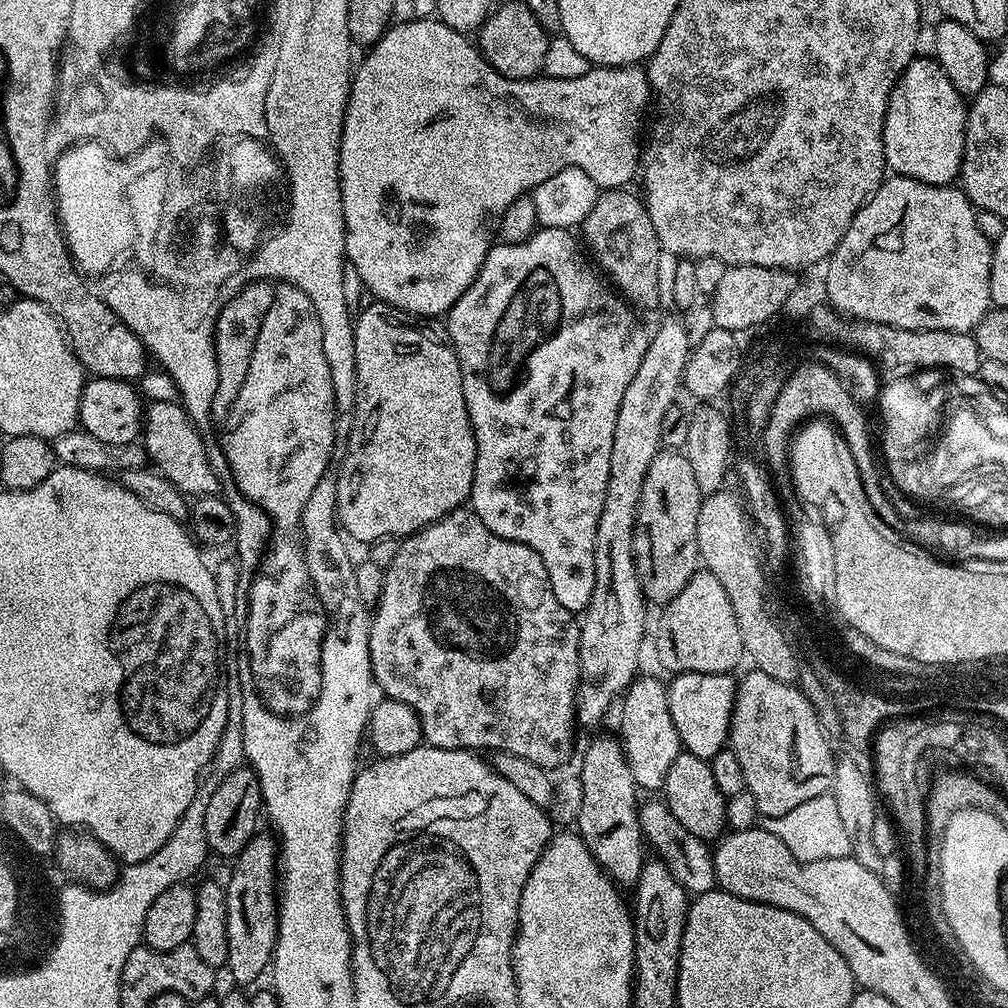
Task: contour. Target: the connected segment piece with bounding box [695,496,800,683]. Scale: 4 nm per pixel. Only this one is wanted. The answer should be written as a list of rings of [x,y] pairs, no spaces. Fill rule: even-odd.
[[[706,496],[700,504],[695,537],[698,538],[701,565],[722,583],[722,588],[730,598],[747,659],[754,662],[753,667],[757,671],[778,681],[795,683],[799,679],[800,658],[789,636],[762,605],[762,580],[756,568],[756,554],[746,538],[746,526],[736,500],[730,496]]]

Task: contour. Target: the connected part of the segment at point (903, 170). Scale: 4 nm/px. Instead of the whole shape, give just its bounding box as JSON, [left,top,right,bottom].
[884,55,966,185]

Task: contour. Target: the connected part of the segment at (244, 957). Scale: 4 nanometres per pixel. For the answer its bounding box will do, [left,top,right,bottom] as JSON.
[226,835,278,985]

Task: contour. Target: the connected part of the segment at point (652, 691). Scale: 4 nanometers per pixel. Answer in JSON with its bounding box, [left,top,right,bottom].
[618,676,682,792]

